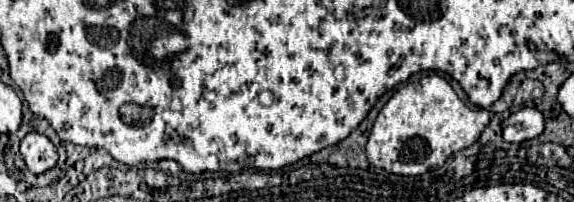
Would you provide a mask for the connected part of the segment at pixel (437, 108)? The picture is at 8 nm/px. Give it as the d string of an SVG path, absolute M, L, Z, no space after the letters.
M427 75L418 83L409 83L399 89L379 111L369 133L367 157L379 169L395 175L417 177L443 167L447 157L471 147L487 125L489 111L469 109L443 77Z

